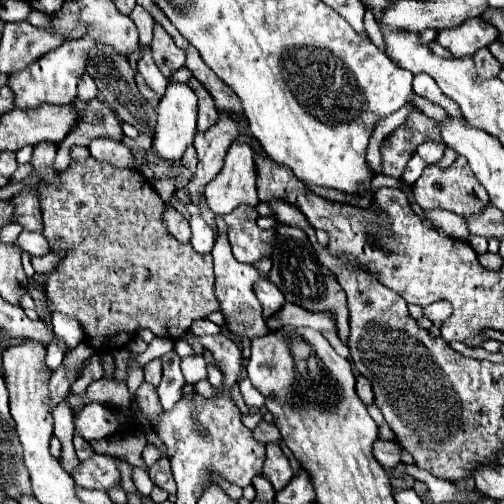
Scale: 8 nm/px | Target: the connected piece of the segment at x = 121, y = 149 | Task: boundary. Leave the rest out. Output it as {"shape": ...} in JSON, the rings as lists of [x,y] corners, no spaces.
{"shape":[[[94,140],[88,148],[90,148],[90,154],[94,156],[94,160],[98,160],[98,162],[108,162],[108,164],[114,164],[116,168],[138,170],[134,164],[132,152],[122,142]]]}

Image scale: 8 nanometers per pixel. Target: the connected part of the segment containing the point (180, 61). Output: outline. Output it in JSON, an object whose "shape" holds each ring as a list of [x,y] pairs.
{"shape":[[[160,24],[154,26],[154,38],[150,46],[152,46],[154,62],[166,78],[170,78],[178,68],[184,66],[186,54],[174,44],[174,40],[166,34],[166,30],[162,30]]]}

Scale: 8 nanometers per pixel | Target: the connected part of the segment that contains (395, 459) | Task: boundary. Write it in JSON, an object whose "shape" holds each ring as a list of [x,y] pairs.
{"shape":[[[378,438],[374,442],[374,456],[385,469],[391,469],[400,464],[400,448],[388,440]]]}

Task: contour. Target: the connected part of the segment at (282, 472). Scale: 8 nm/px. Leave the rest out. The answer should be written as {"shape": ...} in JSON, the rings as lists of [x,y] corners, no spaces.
{"shape":[[[266,444],[266,462],[264,462],[262,476],[274,486],[276,492],[292,480],[290,462],[278,444]]]}

